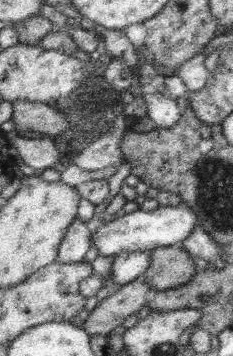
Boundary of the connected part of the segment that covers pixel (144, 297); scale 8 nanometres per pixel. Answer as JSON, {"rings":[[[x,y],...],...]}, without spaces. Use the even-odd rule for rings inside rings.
{"rings":[[[143,278],[133,280],[98,302],[88,318],[79,323],[90,337],[106,336],[116,326],[121,326],[125,318],[137,313],[146,302],[149,302],[153,292],[154,288]]]}

